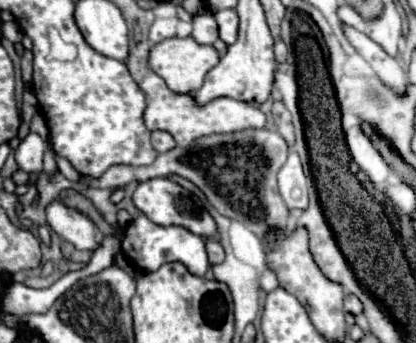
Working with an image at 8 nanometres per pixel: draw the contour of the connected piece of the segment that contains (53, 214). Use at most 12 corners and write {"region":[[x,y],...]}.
{"region":[[62,202],[46,208],[58,236],[78,250],[100,248],[96,224]]}

